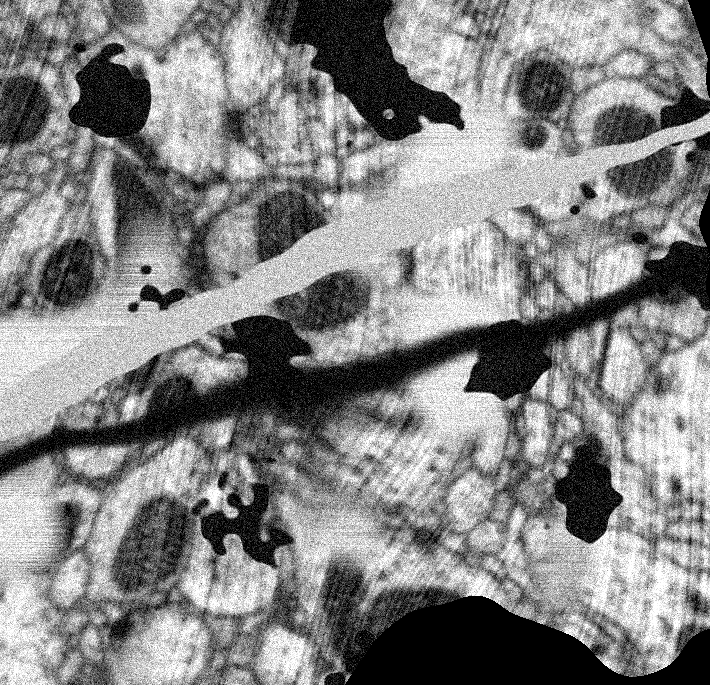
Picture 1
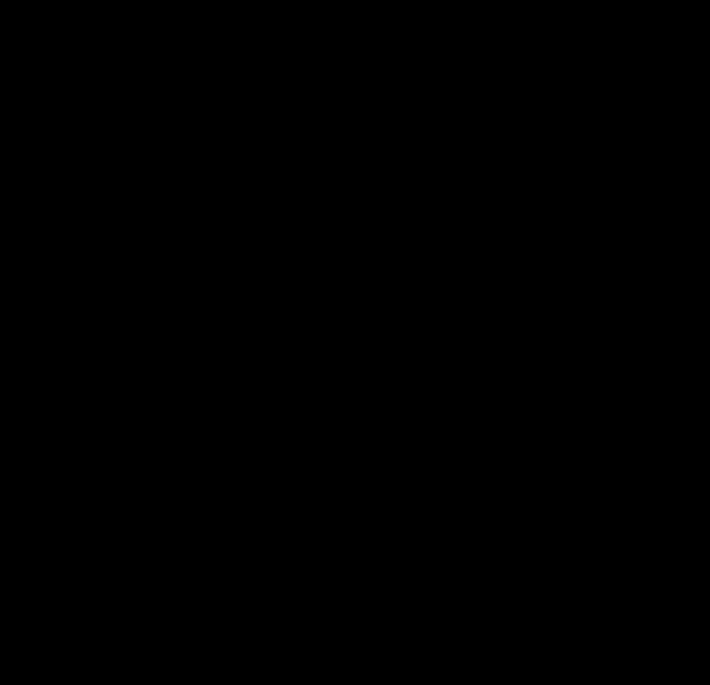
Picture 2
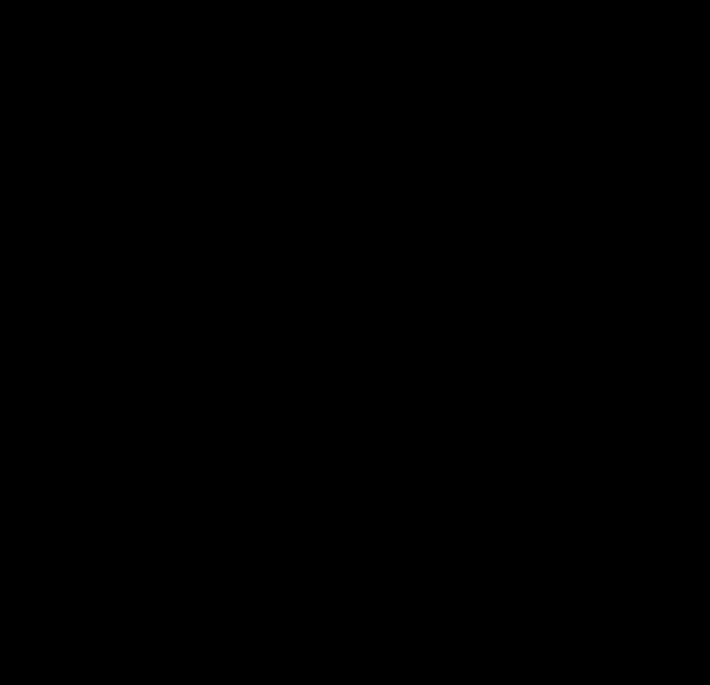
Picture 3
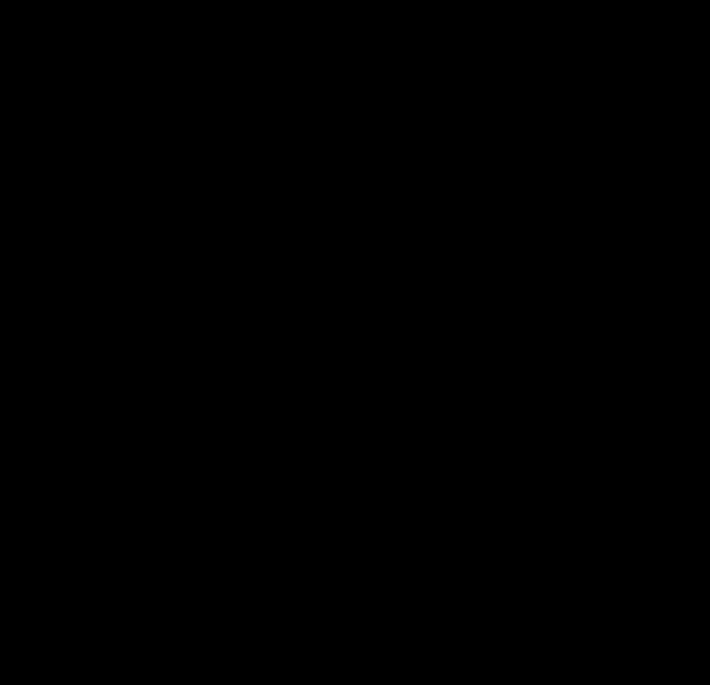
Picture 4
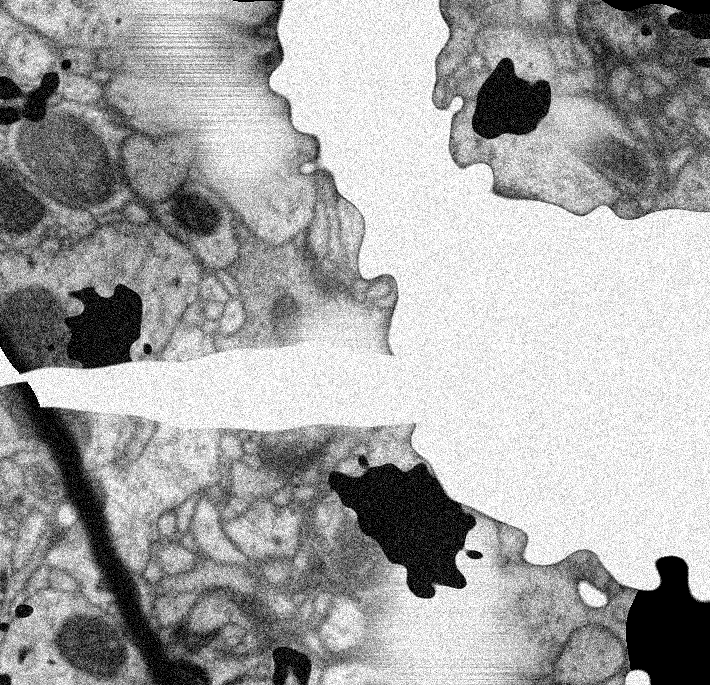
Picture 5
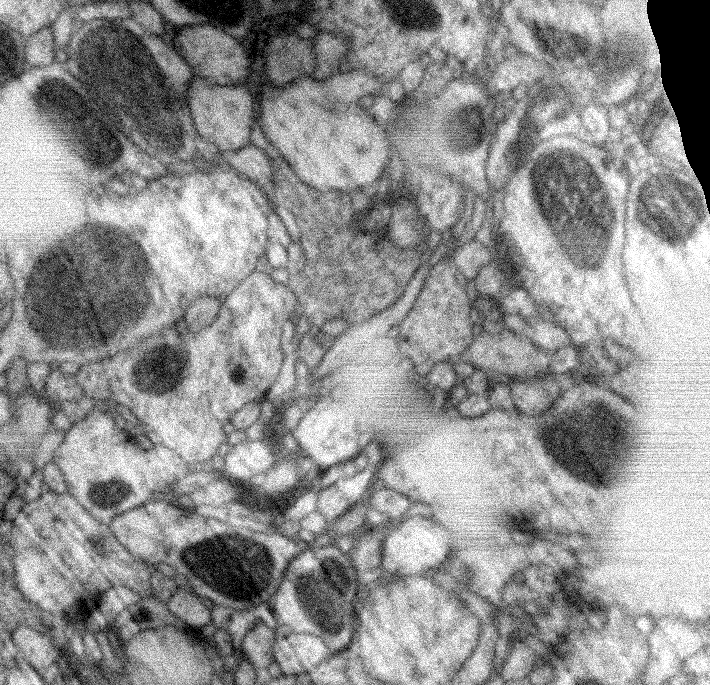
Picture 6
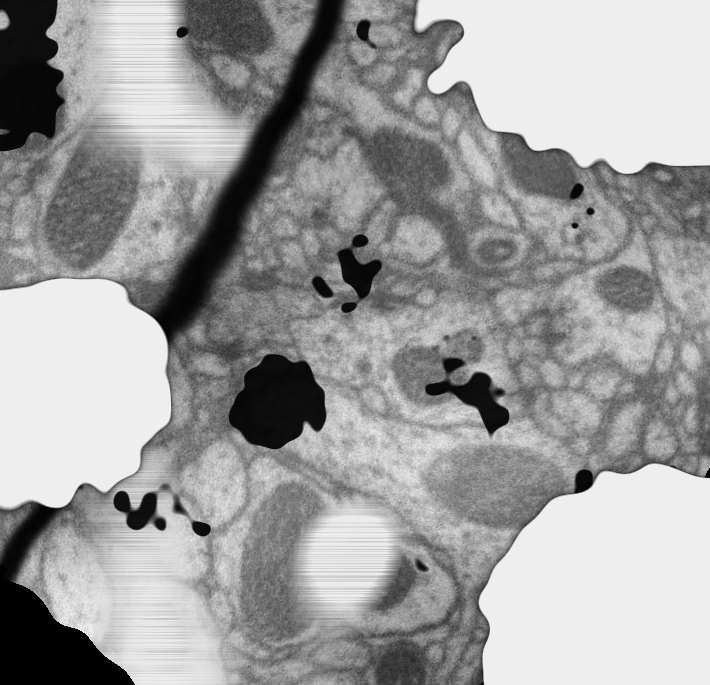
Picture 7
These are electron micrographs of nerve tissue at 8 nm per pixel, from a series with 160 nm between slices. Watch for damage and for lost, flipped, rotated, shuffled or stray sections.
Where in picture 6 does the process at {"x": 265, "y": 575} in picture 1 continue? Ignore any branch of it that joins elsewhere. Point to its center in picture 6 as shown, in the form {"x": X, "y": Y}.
{"x": 135, "y": 79}

